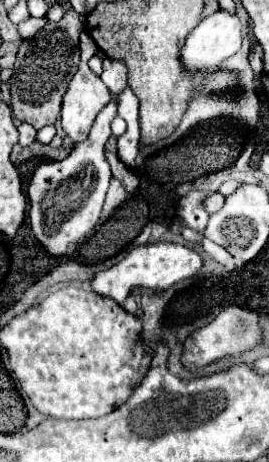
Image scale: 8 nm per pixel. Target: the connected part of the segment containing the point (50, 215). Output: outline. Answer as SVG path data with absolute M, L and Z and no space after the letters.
M105 59L101 79L109 87L113 101L97 115L89 137L83 143L77 143L63 161L49 161L39 165L29 183L29 225L35 239L51 257L61 257L71 243L87 237L93 231L103 209L105 193L109 189L111 169L105 159L105 143L111 137L111 119L117 115L115 97L127 87L125 63Z

